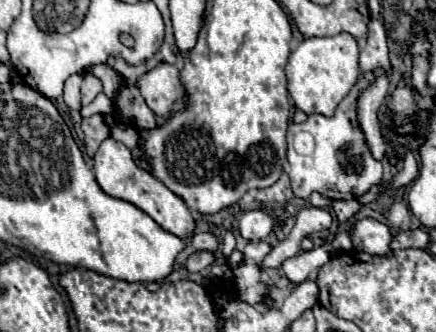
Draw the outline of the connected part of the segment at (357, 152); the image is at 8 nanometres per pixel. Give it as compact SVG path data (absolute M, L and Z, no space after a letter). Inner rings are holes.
M363 72L353 86L353 90L345 96L345 100L337 106L337 112L331 118L311 114L303 124L291 124L287 132L289 142L289 178L291 188L297 198L309 200L311 192L319 192L325 198L331 200L345 200L345 198L359 198L367 194L373 186L381 184L381 162L377 162L371 154L371 148L365 140L365 134L357 122L355 108L357 98L375 82L373 72ZM299 132L309 132L315 140L315 150L309 156L301 156L293 148L293 136Z

